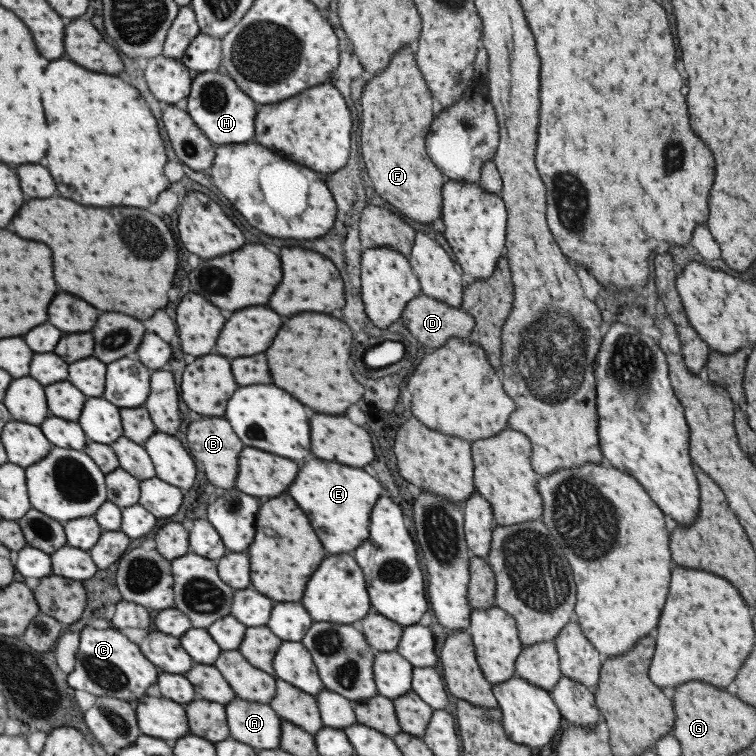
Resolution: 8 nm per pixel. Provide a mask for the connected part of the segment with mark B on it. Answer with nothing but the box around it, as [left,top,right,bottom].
[185,418,241,488]

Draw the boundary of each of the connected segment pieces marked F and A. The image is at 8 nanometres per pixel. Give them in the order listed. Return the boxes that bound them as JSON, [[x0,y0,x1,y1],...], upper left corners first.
[[359,48,445,223],[224,698,281,750]]

